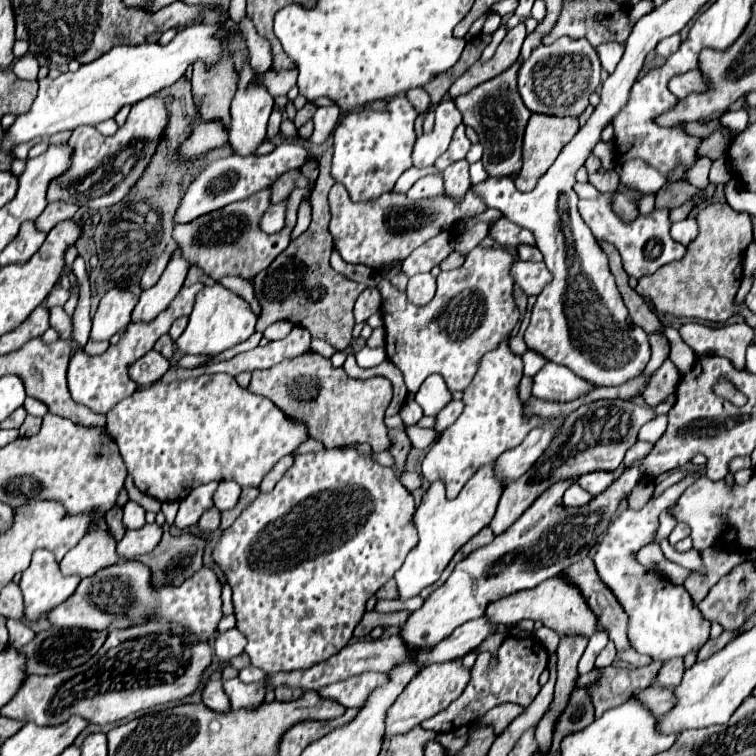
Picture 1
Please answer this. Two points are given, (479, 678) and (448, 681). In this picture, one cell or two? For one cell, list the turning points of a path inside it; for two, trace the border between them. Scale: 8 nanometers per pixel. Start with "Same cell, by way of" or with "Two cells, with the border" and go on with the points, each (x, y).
Two cells, with the border (420, 725), (422, 722), (433, 718), (442, 710), (445, 710), (452, 702), (456, 701), (456, 698), (459, 698), (464, 693), (470, 681), (470, 670)

